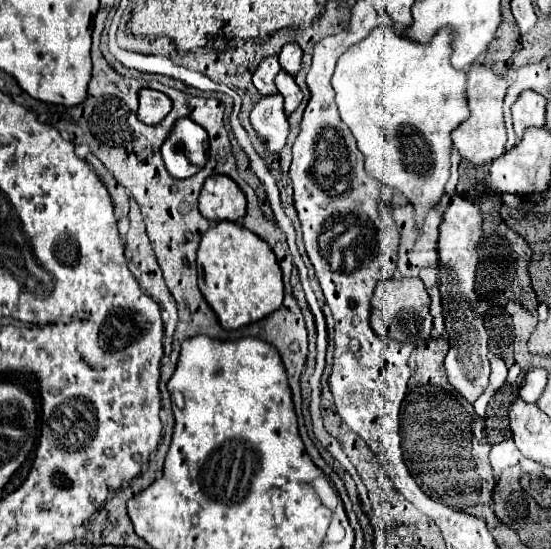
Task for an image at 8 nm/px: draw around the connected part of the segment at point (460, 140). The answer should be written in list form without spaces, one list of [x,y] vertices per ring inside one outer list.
[[[475,61],[471,69],[467,71],[467,89],[465,97],[471,109],[469,119],[465,119],[455,131],[453,131],[453,145],[461,153],[463,159],[467,159],[471,165],[479,167],[485,163],[491,163],[497,159],[501,153],[505,153],[505,121],[503,121],[503,99],[507,95],[507,79],[495,75],[487,65],[481,61]]]

